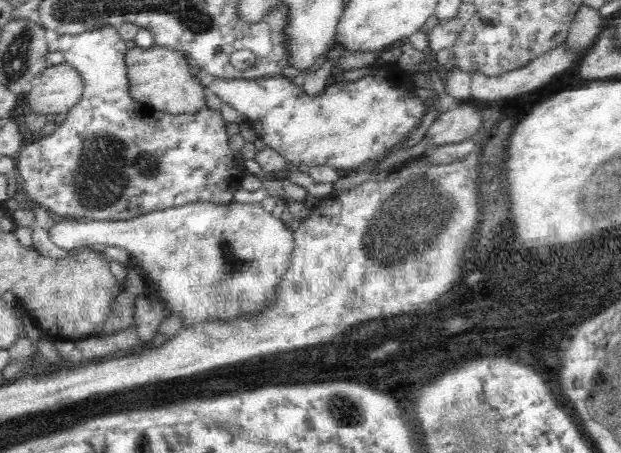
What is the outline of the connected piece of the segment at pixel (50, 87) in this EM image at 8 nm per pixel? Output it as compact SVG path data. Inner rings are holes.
M66 62L48 66L41 80L34 82L28 92L29 110L32 113L66 114L82 96L82 77Z

